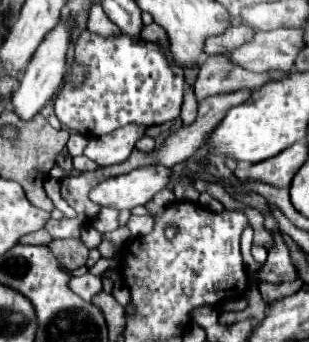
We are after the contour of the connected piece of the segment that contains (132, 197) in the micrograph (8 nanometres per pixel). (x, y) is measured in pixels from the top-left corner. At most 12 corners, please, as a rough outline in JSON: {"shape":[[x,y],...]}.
{"shape":[[138,168],[90,190],[102,208],[144,206],[170,178],[168,168]]}

